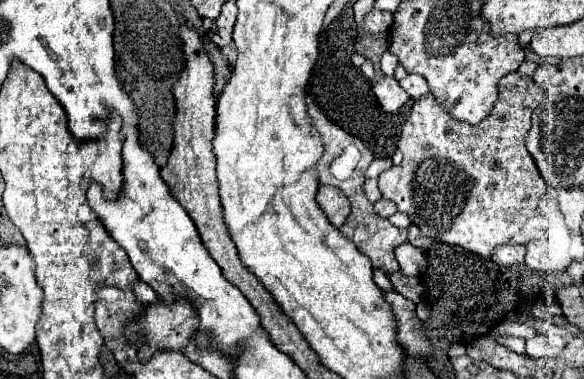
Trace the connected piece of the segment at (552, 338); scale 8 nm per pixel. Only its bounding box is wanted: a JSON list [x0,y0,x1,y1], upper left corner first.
[526,334,566,358]

